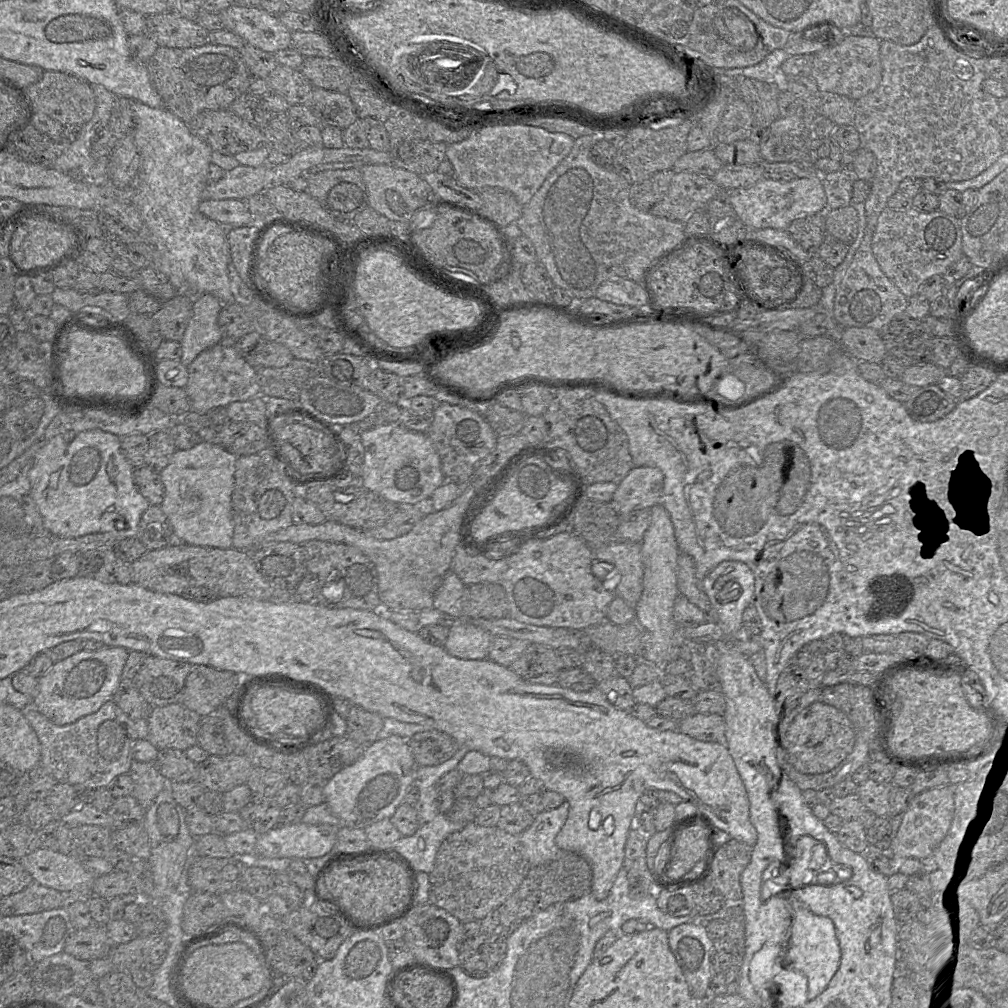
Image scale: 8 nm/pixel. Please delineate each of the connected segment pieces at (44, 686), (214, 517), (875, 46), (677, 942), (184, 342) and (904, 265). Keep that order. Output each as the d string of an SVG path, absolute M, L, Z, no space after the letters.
M122 647L101 650L81 650L55 662L52 668L38 679L38 690L32 697L33 705L56 725L71 724L99 710L113 699L122 681L122 671L129 651Z
M200 441L191 449L176 449L169 464L159 474L164 485L164 499L160 508L170 521L177 542L207 548L228 549L232 547L234 535L232 493L235 486L237 459L236 455L215 442Z
M846 34L837 45L813 55L811 76L822 93L836 93L854 101L874 91L882 80L880 40Z
M685 923L668 931L668 942L682 971L691 995L708 1000L712 975L711 949L713 941L706 927Z
M211 294L194 297L192 317L180 341L180 362L184 366L187 367L200 353L220 343L223 333L218 325L218 316L223 305Z
M887 207L879 216L872 250L886 276L907 298L912 298L926 280L943 275L964 255L960 220L940 210L924 212L912 207L900 211Z

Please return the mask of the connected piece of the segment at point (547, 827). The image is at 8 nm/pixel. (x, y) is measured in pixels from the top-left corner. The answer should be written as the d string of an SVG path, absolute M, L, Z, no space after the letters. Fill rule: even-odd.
M565 800L559 807L537 814L533 823L519 835L523 854L531 868L559 859L567 852L556 845L555 838L568 813L569 803Z

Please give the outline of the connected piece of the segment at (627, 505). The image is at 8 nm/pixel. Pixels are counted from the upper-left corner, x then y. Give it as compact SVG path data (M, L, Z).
M633 467L617 484L612 503L621 516L633 510L651 509L659 504L664 486L664 475L656 467Z

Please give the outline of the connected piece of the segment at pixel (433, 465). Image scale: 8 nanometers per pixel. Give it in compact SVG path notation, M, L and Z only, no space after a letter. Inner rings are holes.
M388 423L388 424L380 425L378 427L374 427L369 430L365 430L360 433L360 436L361 436L362 444L364 446L364 462L363 462L362 475L359 482L361 486L379 495L380 497L390 502L393 502L395 504L416 504L421 501L430 499L434 491L445 483L445 476L442 473L440 457L435 447L433 446L432 441L430 440L430 438L427 436L426 433L407 429L404 426L400 426L399 424Z

